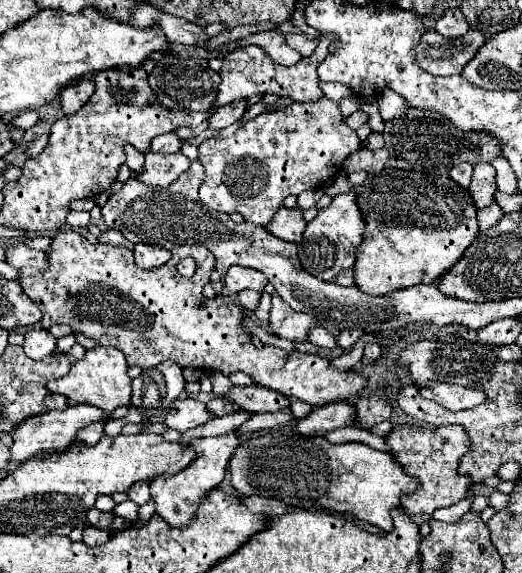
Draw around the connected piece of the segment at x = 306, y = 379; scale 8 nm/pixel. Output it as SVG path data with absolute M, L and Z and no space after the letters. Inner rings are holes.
M65 229L51 239L51 245L47 249L47 261L49 261L49 271L27 269L21 271L17 279L23 291L41 309L43 313L41 327L49 329L55 323L65 323L75 333L83 333L85 337L95 339L105 347L115 347L123 351L127 365L153 367L165 359L171 359L177 361L179 367L193 367L193 369L205 367L211 371L221 371L223 375L229 375L233 371L243 371L251 375L255 383L297 397L311 405L325 405L331 401L347 401L347 399L351 401L367 383L355 371L333 369L329 361L319 355L309 355L301 351L287 353L275 345L267 345L267 349L255 349L249 335L241 329L243 309L233 301L229 301L227 297L219 297L219 299L203 297L201 287L209 281L209 275L215 269L215 257L209 249L201 245L177 245L173 247L173 257L169 259L169 263L153 269L141 269L135 265L131 249L101 245L101 243L91 245L81 233L73 229ZM185 257L191 257L197 263L193 277L183 277L177 271L177 263Z

